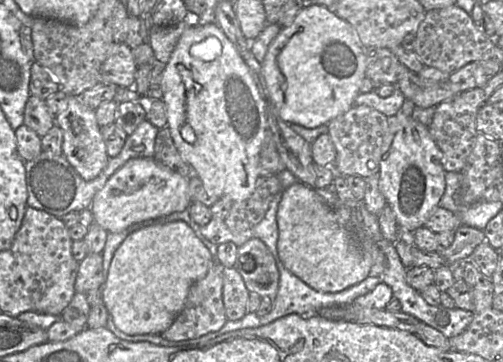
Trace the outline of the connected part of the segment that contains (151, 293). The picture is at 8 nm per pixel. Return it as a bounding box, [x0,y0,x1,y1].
[102,221,214,334]

